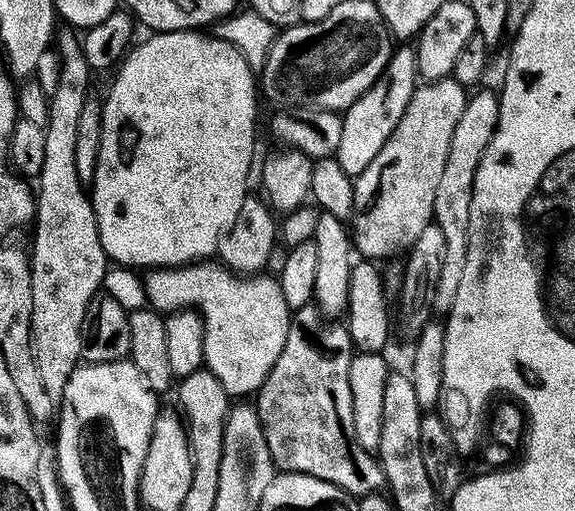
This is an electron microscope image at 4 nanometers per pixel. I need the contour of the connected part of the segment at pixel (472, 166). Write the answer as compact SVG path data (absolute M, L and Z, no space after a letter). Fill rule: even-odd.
M496 91L477 92L465 101L463 114L459 114L459 123L455 134L451 134L451 150L447 150L447 163L443 166L443 175L439 178L439 187L435 190L433 220L443 230L445 253L439 270L439 282L435 286L433 307L438 313L447 314L459 294L459 282L463 282L463 266L467 262L467 238L469 237L469 219L471 218L471 198L475 186L475 170L487 150L487 142L495 134L499 122L501 97Z

